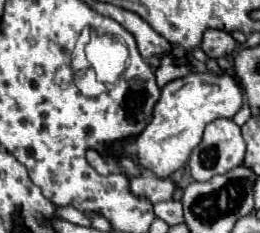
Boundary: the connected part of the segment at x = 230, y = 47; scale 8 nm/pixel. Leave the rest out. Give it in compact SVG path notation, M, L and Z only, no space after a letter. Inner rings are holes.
M206 29L204 37L202 37L202 51L212 57L212 59L218 59L218 57L228 57L236 51L236 41L230 33L226 31L220 31L220 29Z

